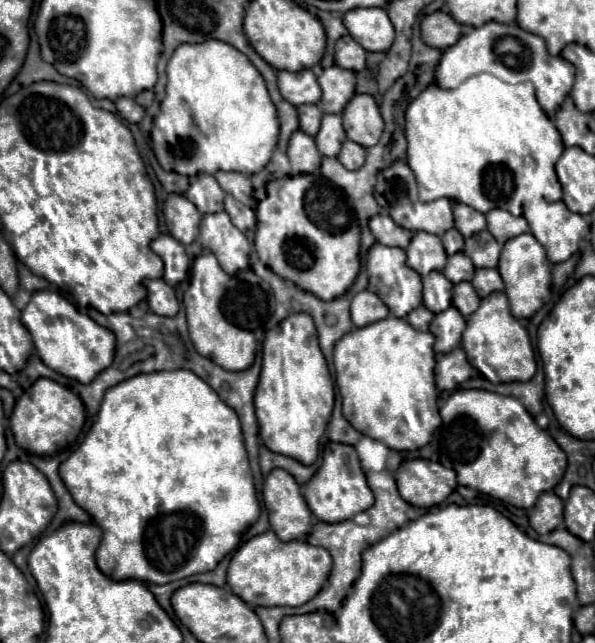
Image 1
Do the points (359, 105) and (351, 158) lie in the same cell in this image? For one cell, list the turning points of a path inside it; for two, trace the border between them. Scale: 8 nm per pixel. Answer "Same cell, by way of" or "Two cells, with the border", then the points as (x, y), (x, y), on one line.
Two cells, with the border (348, 138), (351, 141), (355, 141), (355, 143), (359, 143), (359, 145), (362, 145), (366, 148)

